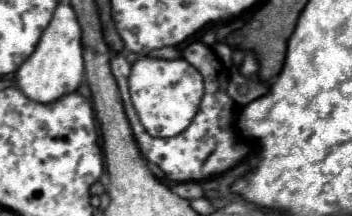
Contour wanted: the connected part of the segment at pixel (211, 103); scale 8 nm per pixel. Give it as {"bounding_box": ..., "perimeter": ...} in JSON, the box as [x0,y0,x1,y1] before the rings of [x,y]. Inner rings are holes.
{"bounding_box":[111,42,251,182],"perimeter":[[[191,42],[185,50],[183,50],[183,58],[187,62],[191,62],[203,76],[205,80],[205,96],[201,100],[201,106],[199,106],[199,112],[197,116],[193,118],[193,122],[189,124],[187,130],[183,130],[179,136],[173,136],[173,138],[155,138],[155,136],[149,136],[147,130],[143,128],[143,124],[139,122],[139,116],[131,104],[131,98],[129,98],[129,92],[127,92],[127,78],[129,78],[129,70],[131,70],[131,64],[129,60],[123,56],[123,54],[117,54],[113,60],[111,60],[111,72],[119,84],[119,92],[121,92],[121,100],[123,100],[123,108],[125,108],[125,114],[127,114],[127,120],[131,124],[131,130],[133,130],[133,138],[141,150],[141,154],[151,162],[155,164],[163,174],[165,178],[169,178],[171,182],[187,182],[187,180],[205,180],[217,172],[223,172],[227,170],[231,164],[235,166],[237,162],[241,162],[249,152],[251,152],[251,146],[247,146],[245,142],[241,142],[235,132],[235,118],[233,118],[233,100],[231,96],[225,92],[227,90],[227,74],[223,70],[223,64],[219,60],[219,56],[213,52],[213,48],[205,46],[203,42]]]}

